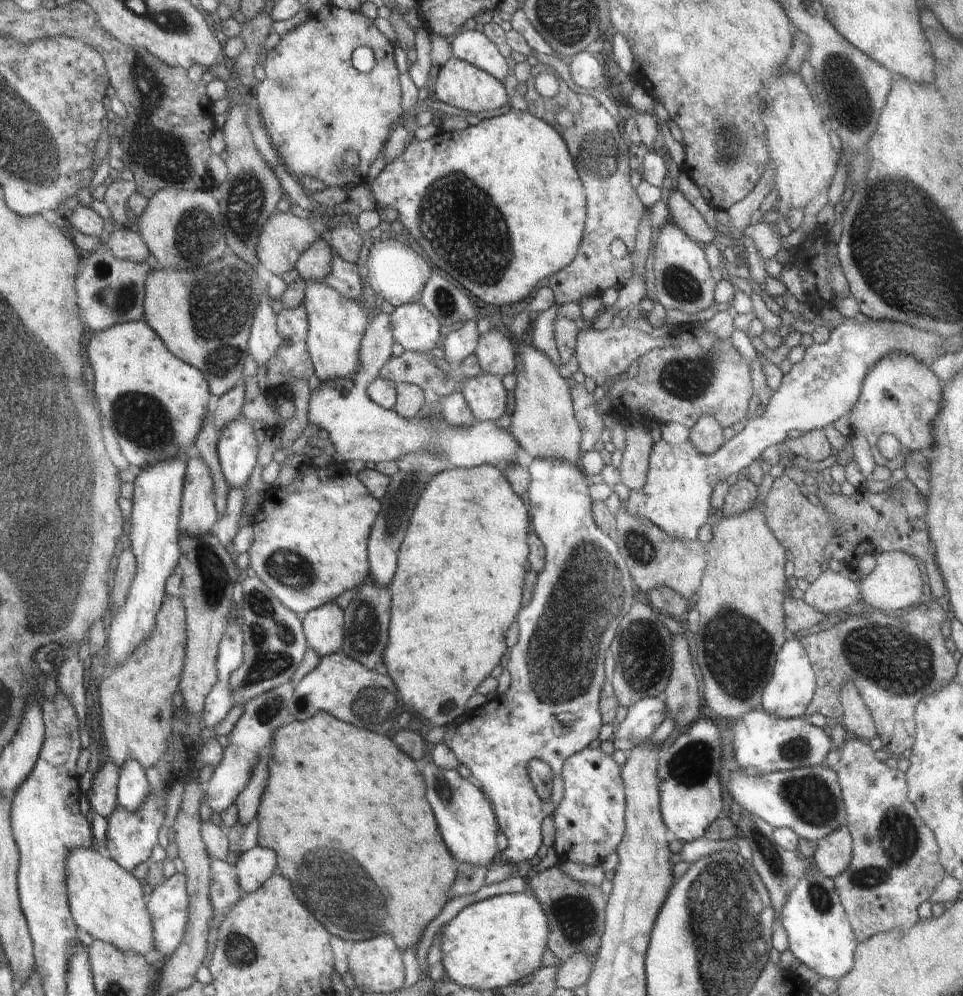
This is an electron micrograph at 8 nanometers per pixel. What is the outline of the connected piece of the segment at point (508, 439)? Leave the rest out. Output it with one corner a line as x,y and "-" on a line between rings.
374,309
373,319
367,326
366,334
362,338
362,346
359,352
359,369
354,376
335,378
334,381
324,381
311,393
308,405
308,422
322,430
326,430
329,439
332,440
336,452
346,460
364,460
375,463
384,461
397,461
405,454
428,449
436,451
450,467
471,469
480,465
503,464
508,459
515,459
522,454
522,448
508,430
500,429
494,421
475,420
469,427
453,427
442,416
428,419
418,415
414,420
408,420
400,416
394,409
387,409
376,404
366,392
367,386
380,374
380,369
392,358
392,344
395,343
391,332
391,320
389,315

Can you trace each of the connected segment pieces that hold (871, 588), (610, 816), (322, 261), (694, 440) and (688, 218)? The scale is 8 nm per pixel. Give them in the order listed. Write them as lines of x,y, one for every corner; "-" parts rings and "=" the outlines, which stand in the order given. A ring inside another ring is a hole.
888,550
878,553
875,558
876,564
872,573
858,581
865,608
900,610
900,608
908,608
916,604
918,598
922,596
924,586
922,586
922,574
914,556
904,551
=
586,747
579,753
567,758
563,764
562,779
564,797
553,814
556,828
554,850
561,861
572,861
581,865
602,865
610,854
616,854
620,840
624,836
624,785
622,784
622,766
618,765
612,755
602,750
=
318,237
297,260
295,269
303,280
324,281
329,277
333,262
333,248
=
713,416
700,417
689,432
689,441
702,453
716,452
725,443
719,420
=
675,188
667,196
670,199
667,203
670,208
669,221
676,223
701,245
710,245
718,239
720,234
710,228
700,212
684,197
682,191

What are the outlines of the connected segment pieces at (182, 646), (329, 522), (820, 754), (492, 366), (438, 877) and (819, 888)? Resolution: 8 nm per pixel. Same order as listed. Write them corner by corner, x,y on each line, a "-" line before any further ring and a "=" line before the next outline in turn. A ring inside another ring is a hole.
168,595
163,608
159,612
154,632
147,641
135,650
135,656
119,669
104,675
100,686
101,708
104,716
103,728
109,747
111,759
123,768
128,761
138,759
146,768
158,766
163,758
168,756
171,748
171,738
174,736
175,710
174,694
181,688
189,643
188,613
184,596
=
304,463
298,468
296,476
290,481
290,484
286,488
274,488
272,492
268,492
264,495
263,502
260,504
260,510
254,514
254,520
252,525
252,532
254,532
254,538
252,538
251,546
249,547
248,556
250,556
249,567
256,571
257,577
272,591
272,594
292,612
295,612
299,616
304,616
312,609
319,606
326,605
328,603
334,603
334,600
346,592
346,590
352,590
354,586
360,586
366,580
368,576
368,556
366,556
366,540
368,540
370,534
370,528
374,524
374,520
380,512
380,504
376,500
375,495
371,494
371,491
364,486
364,483
356,475
353,475
348,471
344,465
337,464
336,466
326,466
326,468
318,468
314,464
=
764,711
748,712
732,726
732,732
738,764
755,768
761,775
820,765
832,748
832,742
824,729
816,728
802,717
779,719
=
497,328
479,335
479,342
474,352
481,370
497,377
515,372
516,348
=
326,711
316,713
308,721
284,723
284,726
275,730
272,740
273,749
269,762
268,780
257,812
258,846
275,851
278,855
277,872
292,879
297,893
300,893
300,898
304,898
304,902
308,902
308,906
312,906
312,914
316,914
316,918
320,918
320,922
328,922
328,926
332,926
332,934
352,943
376,938
380,934
391,934
401,951
408,948
415,949
427,925
448,902
446,892
456,878
456,858
450,856
450,852
446,850
446,846
440,838
432,808
430,808
428,800
424,798
424,778
422,778
416,762
410,760
396,746
394,738
388,738
388,734
374,734
372,730
346,724
-
300,870
304,870
304,874
308,874
308,870
316,870
316,874
308,874
308,878
304,878
304,874
300,874
=
816,868
805,872
789,892
779,913
788,935
790,952
802,964
832,980
838,980
852,970
858,937
831,878

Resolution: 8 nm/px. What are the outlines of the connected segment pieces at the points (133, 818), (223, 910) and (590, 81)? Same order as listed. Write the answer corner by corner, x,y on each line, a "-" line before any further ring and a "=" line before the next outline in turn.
152,791
150,796
147,796
145,805
142,805
138,812
130,812
120,804
108,818
107,854
129,871
136,870
144,862
152,862
152,852
160,842
160,830
164,828
166,820
168,820
168,803
156,792
=
224,861
212,863
214,883
211,888
211,897
219,918
223,918
232,912
242,897
242,892
234,867
231,864
=
580,51
566,60
569,77
580,88
598,88
609,84
604,59
597,52

